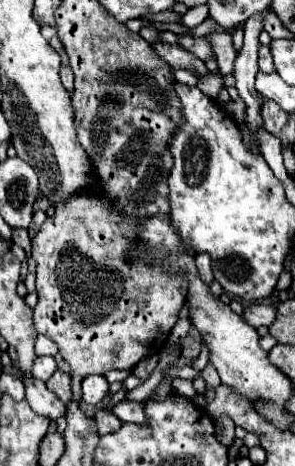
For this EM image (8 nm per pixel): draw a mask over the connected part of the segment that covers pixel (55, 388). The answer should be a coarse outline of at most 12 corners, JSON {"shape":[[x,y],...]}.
{"shape":[[55,371],[47,381],[63,403],[71,399],[69,375]]}

